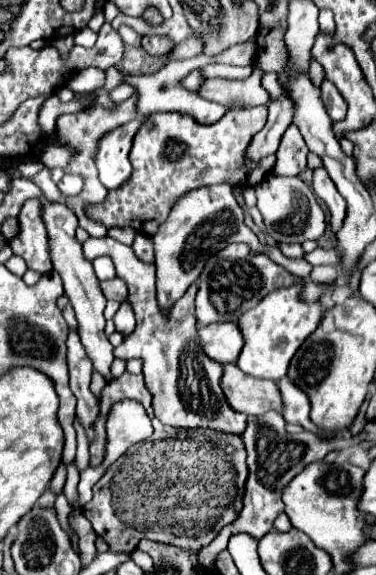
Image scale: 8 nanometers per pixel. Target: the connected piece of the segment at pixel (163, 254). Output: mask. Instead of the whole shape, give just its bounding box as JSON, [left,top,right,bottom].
[154,185,312,309]

